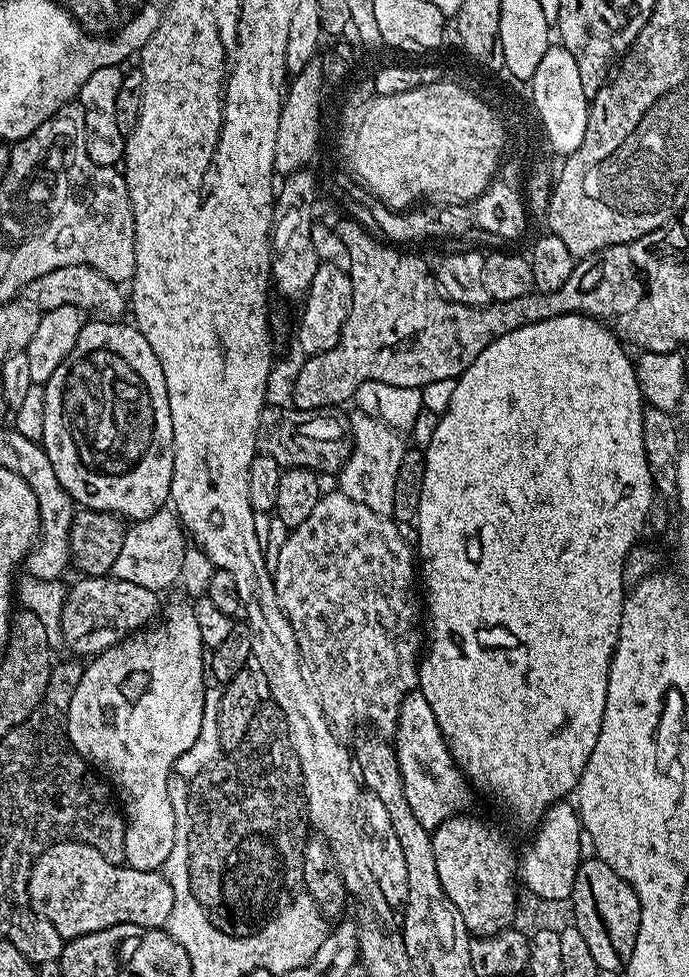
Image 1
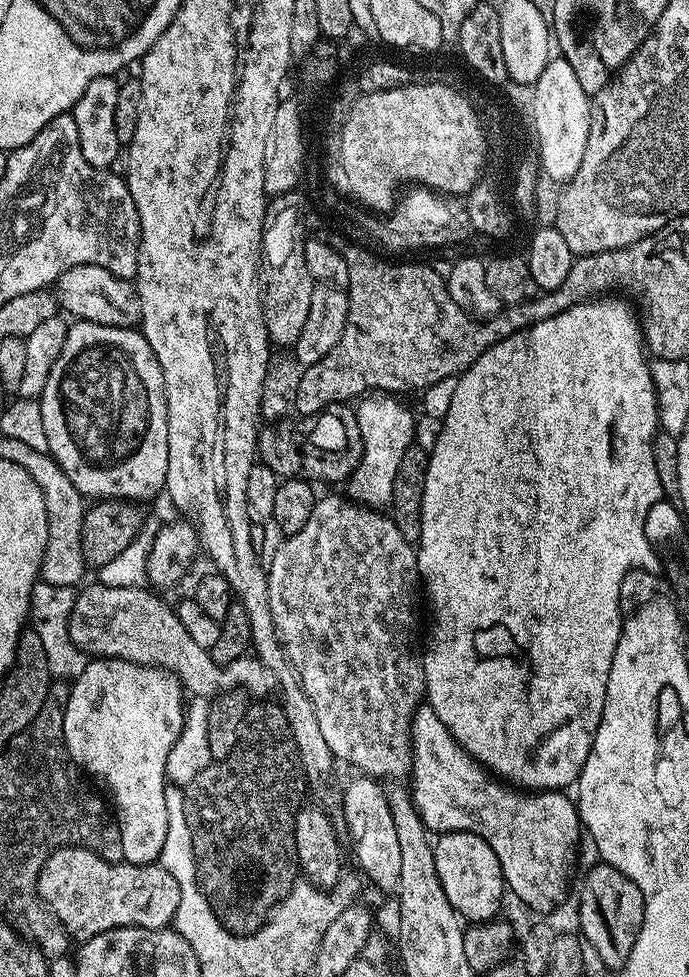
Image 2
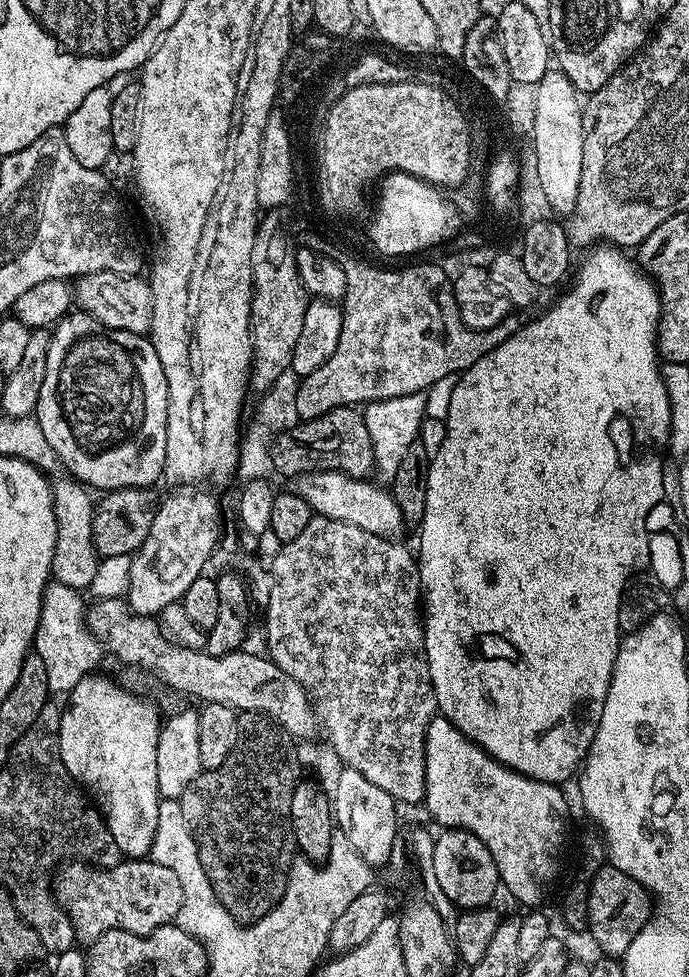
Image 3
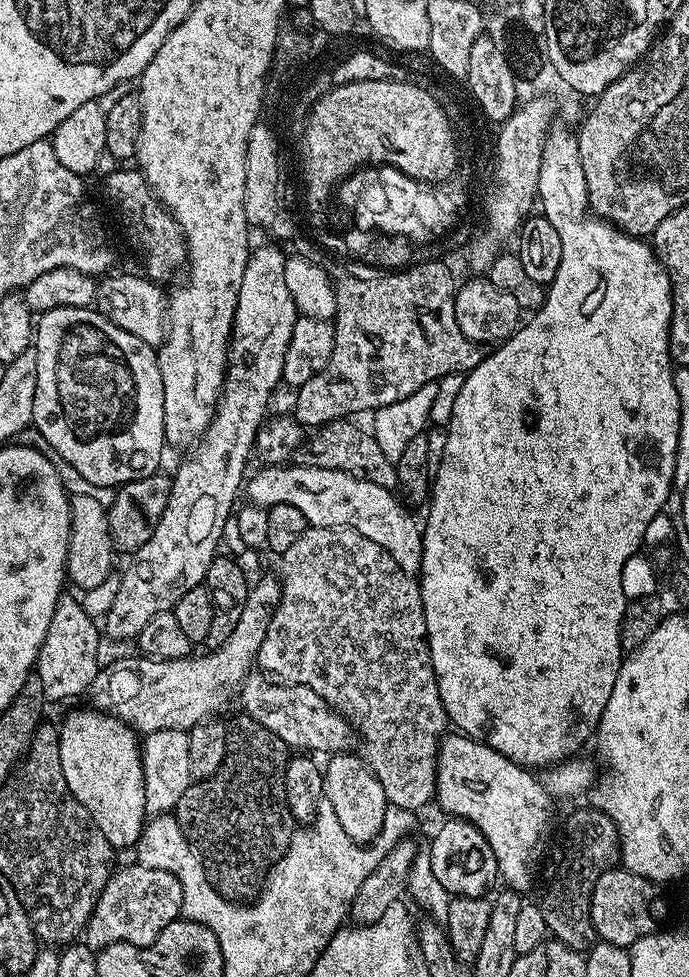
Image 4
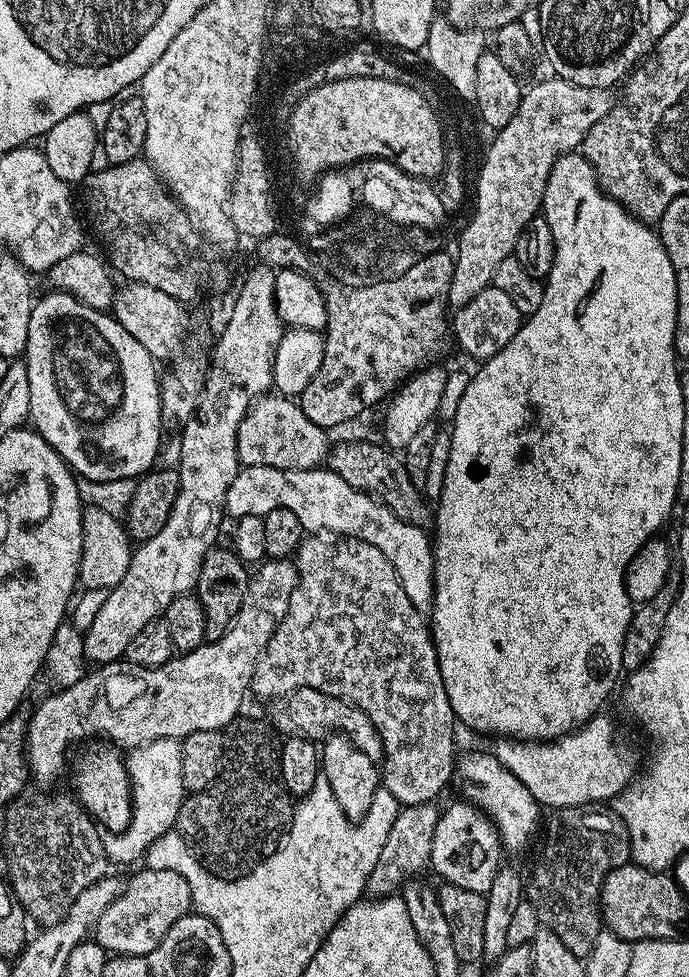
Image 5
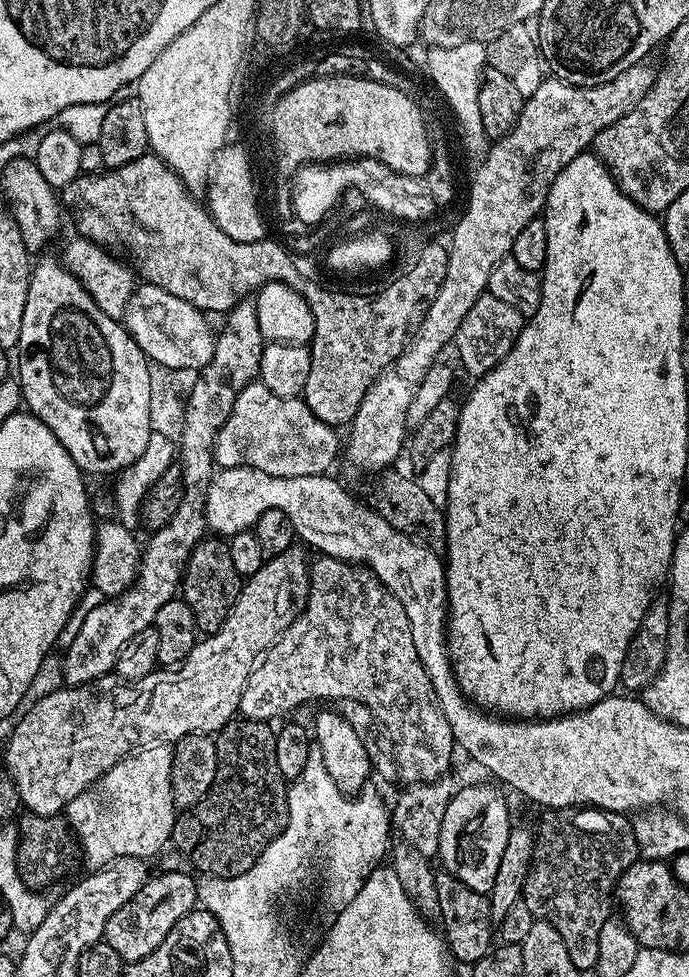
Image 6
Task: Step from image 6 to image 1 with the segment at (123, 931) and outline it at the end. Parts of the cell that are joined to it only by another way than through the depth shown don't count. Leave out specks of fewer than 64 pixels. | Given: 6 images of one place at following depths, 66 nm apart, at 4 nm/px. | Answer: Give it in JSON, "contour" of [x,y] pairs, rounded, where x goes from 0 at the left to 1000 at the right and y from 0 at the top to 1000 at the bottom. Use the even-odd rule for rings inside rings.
{"contour":[[[91,860],[87,864],[75,864],[46,883],[44,899],[41,900],[41,918],[52,937],[58,941],[73,944],[73,948],[78,948],[78,952],[84,952],[84,956],[90,956],[90,960],[96,964],[107,961],[109,958],[123,958],[132,954],[154,952],[160,948],[171,948],[173,946],[193,946],[208,950],[238,950],[247,940],[247,930],[253,927],[253,911],[247,911],[247,903],[241,903],[237,892],[213,893],[212,890],[194,890],[180,884],[161,884],[152,876],[142,874],[142,870],[136,870],[136,866],[115,864],[110,860]]]}

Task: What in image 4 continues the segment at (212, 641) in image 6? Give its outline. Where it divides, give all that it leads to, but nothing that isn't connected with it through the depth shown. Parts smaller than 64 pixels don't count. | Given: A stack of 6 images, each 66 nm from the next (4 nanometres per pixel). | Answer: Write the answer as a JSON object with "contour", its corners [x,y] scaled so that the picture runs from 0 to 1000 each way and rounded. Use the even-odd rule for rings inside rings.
{"contour":[[[399,589],[380,591],[361,601],[340,649],[334,649],[322,662],[298,666],[298,671],[274,669],[266,676],[222,676],[208,669],[174,671],[144,685],[131,703],[132,724],[170,733],[203,751],[248,745],[274,747],[312,734],[363,691],[366,680],[373,679],[386,645],[403,619],[405,593]]]}

